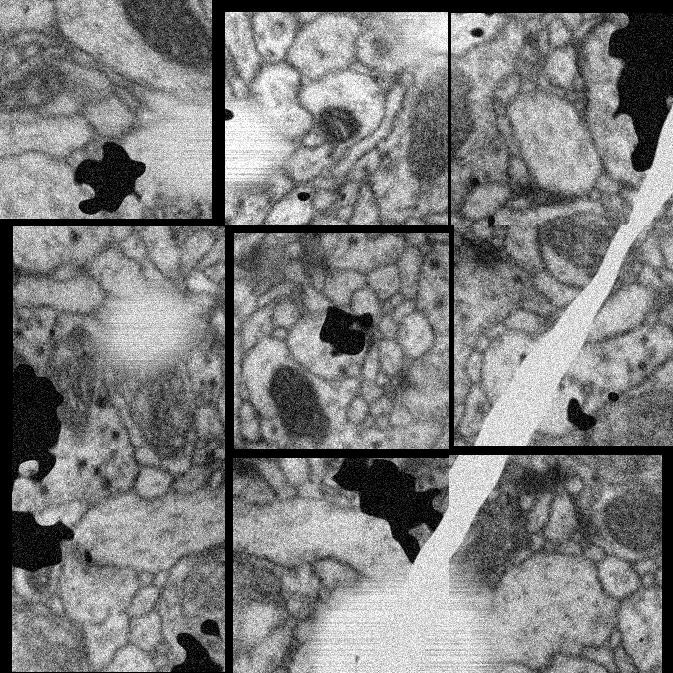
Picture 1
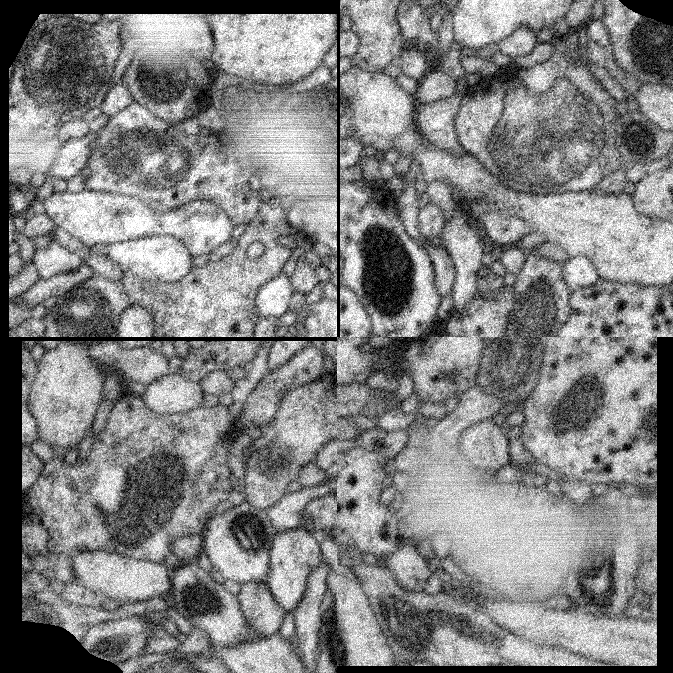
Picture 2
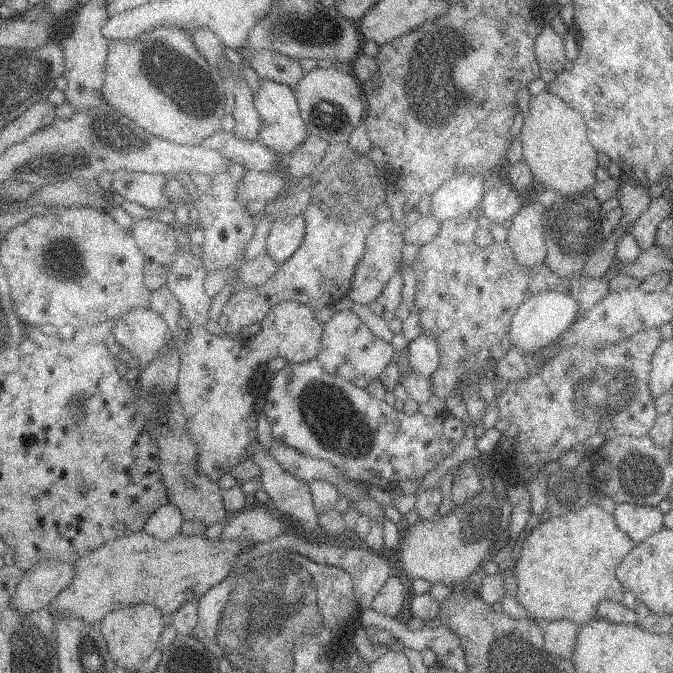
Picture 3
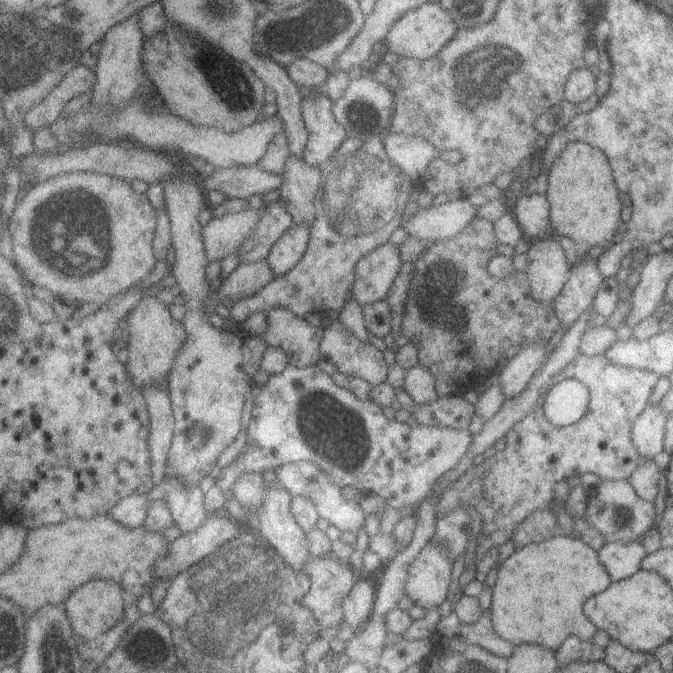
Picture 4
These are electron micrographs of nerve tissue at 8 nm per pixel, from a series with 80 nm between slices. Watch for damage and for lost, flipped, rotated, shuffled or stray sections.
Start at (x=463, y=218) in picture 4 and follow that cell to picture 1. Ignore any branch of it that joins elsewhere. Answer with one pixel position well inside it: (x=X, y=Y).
(x=483, y=203)

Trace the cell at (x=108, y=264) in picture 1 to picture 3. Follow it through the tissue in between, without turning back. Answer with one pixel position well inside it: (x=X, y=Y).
(x=145, y=332)

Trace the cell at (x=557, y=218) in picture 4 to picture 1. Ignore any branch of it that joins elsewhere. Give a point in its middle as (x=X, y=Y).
(x=551, y=135)

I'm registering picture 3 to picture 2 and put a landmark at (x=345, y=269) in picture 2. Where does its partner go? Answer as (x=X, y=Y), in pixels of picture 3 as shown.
(x=368, y=397)

